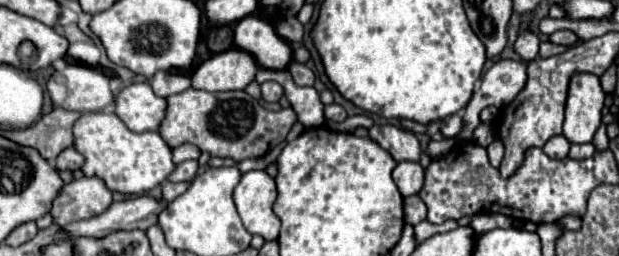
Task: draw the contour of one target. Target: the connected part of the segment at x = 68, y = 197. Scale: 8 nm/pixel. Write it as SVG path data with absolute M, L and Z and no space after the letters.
M77 178L61 188L51 206L53 224L67 226L101 214L113 202L111 190L99 178Z

